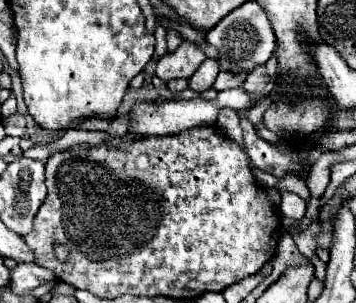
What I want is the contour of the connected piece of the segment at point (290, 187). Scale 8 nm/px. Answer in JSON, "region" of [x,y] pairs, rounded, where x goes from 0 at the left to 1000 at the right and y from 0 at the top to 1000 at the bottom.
{"region":[[[792,584],[787,591],[787,624],[803,624],[803,630],[820,630],[820,637],[843,644],[860,670],[871,663],[871,630],[865,630],[848,584]]]}

